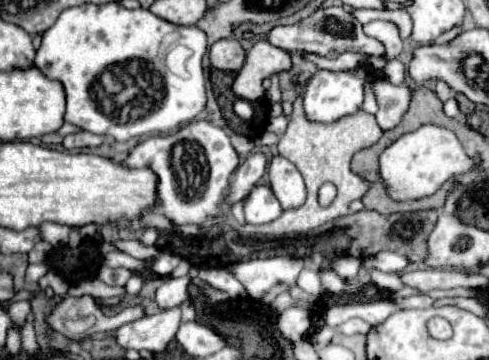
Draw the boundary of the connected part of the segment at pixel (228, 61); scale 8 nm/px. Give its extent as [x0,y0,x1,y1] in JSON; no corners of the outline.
[209,37,245,71]

